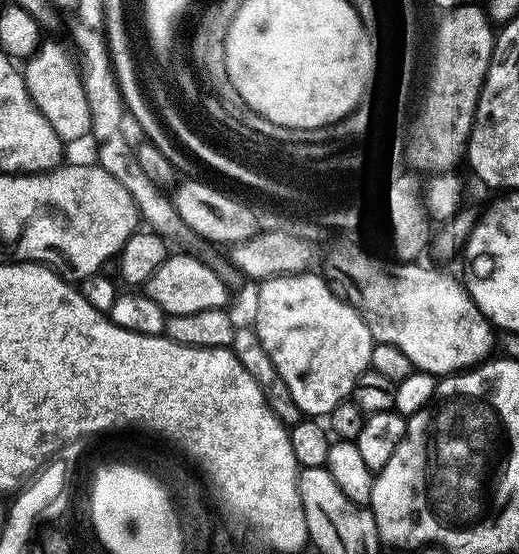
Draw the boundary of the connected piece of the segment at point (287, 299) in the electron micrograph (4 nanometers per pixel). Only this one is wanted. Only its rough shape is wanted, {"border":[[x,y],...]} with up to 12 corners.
{"border":[[322,275],[258,285],[255,329],[302,415],[328,416],[375,339]]}

